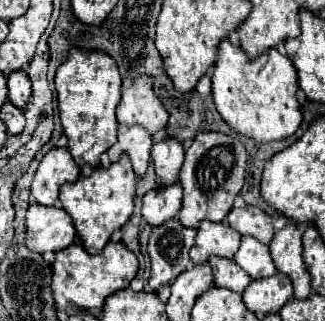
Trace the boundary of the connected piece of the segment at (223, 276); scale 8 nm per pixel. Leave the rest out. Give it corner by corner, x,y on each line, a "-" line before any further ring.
211,257
209,265
213,269
213,277
215,277
217,287
227,287
227,289
241,295
247,289
247,283
251,283
251,279
243,273
243,269
233,259

